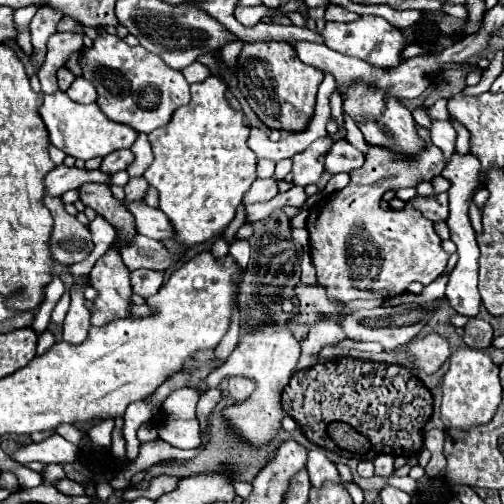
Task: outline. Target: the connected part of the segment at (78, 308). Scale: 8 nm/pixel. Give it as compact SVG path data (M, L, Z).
M84 276L78 282L74 282L72 288L70 288L72 304L70 304L70 310L68 310L66 320L64 320L64 340L66 342L82 344L86 340L86 336L88 336L90 310L84 304L86 302L84 292L86 292L88 286L90 286L90 280L88 280L88 276Z

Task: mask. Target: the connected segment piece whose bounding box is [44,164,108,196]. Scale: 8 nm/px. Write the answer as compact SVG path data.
M62 164L44 176L44 188L46 188L48 196L62 196L64 192L74 190L86 182L102 182L104 184L104 182L108 182L108 174L104 174L100 170L88 172L88 170L68 168Z

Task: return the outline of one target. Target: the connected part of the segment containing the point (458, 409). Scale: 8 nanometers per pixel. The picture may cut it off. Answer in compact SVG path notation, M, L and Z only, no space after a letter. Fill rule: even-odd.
M458 350L454 352L450 360L450 370L444 376L442 382L442 404L440 404L440 420L444 428L460 428L460 430L470 430L476 426L488 424L496 408L502 402L502 386L498 378L498 366L486 356L484 352L478 350Z

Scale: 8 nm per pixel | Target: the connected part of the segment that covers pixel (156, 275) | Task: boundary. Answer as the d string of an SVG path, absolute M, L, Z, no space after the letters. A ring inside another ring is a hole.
M134 270L132 272L132 288L134 294L140 294L144 298L154 296L164 282L164 272L156 270Z

